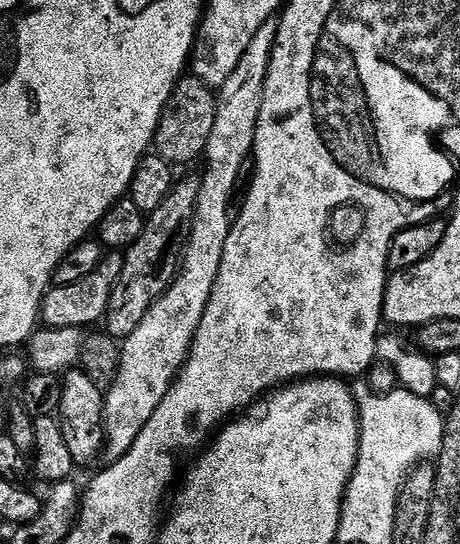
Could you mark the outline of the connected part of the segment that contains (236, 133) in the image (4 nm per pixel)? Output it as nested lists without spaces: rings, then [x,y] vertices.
[[[279,16],[266,19],[262,28],[255,33],[250,47],[242,54],[238,67],[234,67],[230,79],[222,83],[222,87],[215,94],[216,114],[214,115],[214,127],[210,132],[209,141],[205,145],[202,156],[204,173],[199,174],[200,190],[198,191],[198,207],[194,211],[194,223],[190,231],[188,246],[184,248],[184,257],[180,260],[179,276],[185,282],[174,283],[157,299],[146,311],[146,319],[138,323],[134,335],[123,338],[120,345],[120,369],[116,372],[116,380],[108,386],[104,399],[104,452],[105,462],[111,463],[122,459],[130,447],[134,447],[134,439],[142,435],[142,427],[150,423],[150,415],[158,411],[158,403],[166,399],[172,382],[180,374],[180,368],[192,351],[192,342],[196,339],[196,332],[202,323],[202,315],[210,303],[210,295],[214,291],[214,283],[218,279],[218,267],[222,267],[222,251],[226,251],[226,239],[232,230],[234,220],[233,210],[228,210],[232,205],[232,196],[236,193],[236,180],[244,169],[244,164],[249,164],[256,148],[256,128],[258,127],[258,111],[262,111],[262,95],[266,75],[270,67],[270,55],[274,51],[274,39],[278,39]]]

